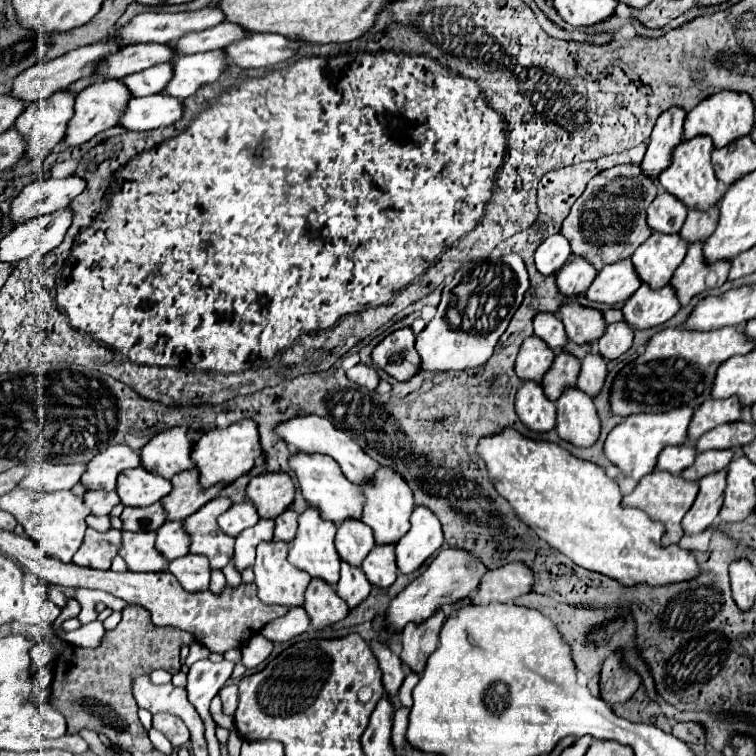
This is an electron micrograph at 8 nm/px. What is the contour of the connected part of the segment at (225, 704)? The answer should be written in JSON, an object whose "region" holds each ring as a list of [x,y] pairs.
{"region":[[[229,685],[220,690],[219,696],[222,700],[222,709],[226,715],[233,716],[238,706],[238,686]]]}

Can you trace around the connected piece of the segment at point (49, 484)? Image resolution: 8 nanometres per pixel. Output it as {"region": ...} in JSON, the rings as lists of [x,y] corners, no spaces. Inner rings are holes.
{"region":[[[34,464],[26,478],[18,484],[18,488],[38,490],[38,492],[56,492],[56,490],[70,490],[78,484],[80,476],[84,474],[84,464]]]}

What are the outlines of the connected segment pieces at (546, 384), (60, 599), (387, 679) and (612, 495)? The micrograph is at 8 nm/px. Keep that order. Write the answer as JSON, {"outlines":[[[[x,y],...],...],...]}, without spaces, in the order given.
{"outlines":[[[[568,350],[566,352],[556,352],[554,364],[552,364],[550,372],[546,372],[546,376],[542,380],[544,394],[552,402],[556,402],[566,386],[576,384],[578,372],[580,372],[580,360],[574,354],[570,354]]],[[[50,585],[48,588],[48,599],[56,604],[61,609],[64,608],[67,602],[67,597],[58,586]]],[[[372,640],[370,648],[372,648],[372,652],[374,652],[374,656],[376,656],[378,664],[380,664],[380,670],[384,674],[384,678],[382,678],[384,690],[390,692],[388,694],[390,698],[394,698],[398,688],[400,688],[400,684],[402,684],[402,680],[404,680],[404,676],[406,676],[402,660],[386,644],[382,644],[378,640]]],[[[502,428],[496,434],[482,436],[478,440],[476,452],[486,462],[486,470],[496,492],[502,498],[506,498],[506,502],[514,508],[516,516],[524,524],[528,524],[542,540],[546,540],[552,548],[566,554],[578,566],[612,576],[626,586],[642,582],[650,586],[682,582],[694,578],[700,572],[696,558],[690,550],[682,550],[678,544],[672,544],[668,548],[660,544],[664,532],[662,524],[650,520],[648,514],[642,510],[630,510],[620,506],[622,494],[618,490],[618,484],[610,480],[598,464],[576,458],[554,442],[526,438],[514,428]]]]}

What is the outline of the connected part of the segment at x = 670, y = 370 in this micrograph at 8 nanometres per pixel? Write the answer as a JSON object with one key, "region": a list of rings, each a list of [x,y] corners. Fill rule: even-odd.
{"region":[[[736,326],[710,332],[666,328],[650,338],[644,354],[618,372],[610,388],[610,410],[614,416],[626,418],[640,412],[668,412],[680,406],[698,408],[710,398],[716,368],[736,354],[748,354],[752,348],[754,344]]]}

